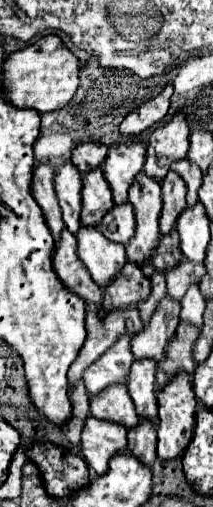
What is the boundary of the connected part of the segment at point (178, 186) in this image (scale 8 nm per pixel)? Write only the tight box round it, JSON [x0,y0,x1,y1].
[159,170,187,234]

